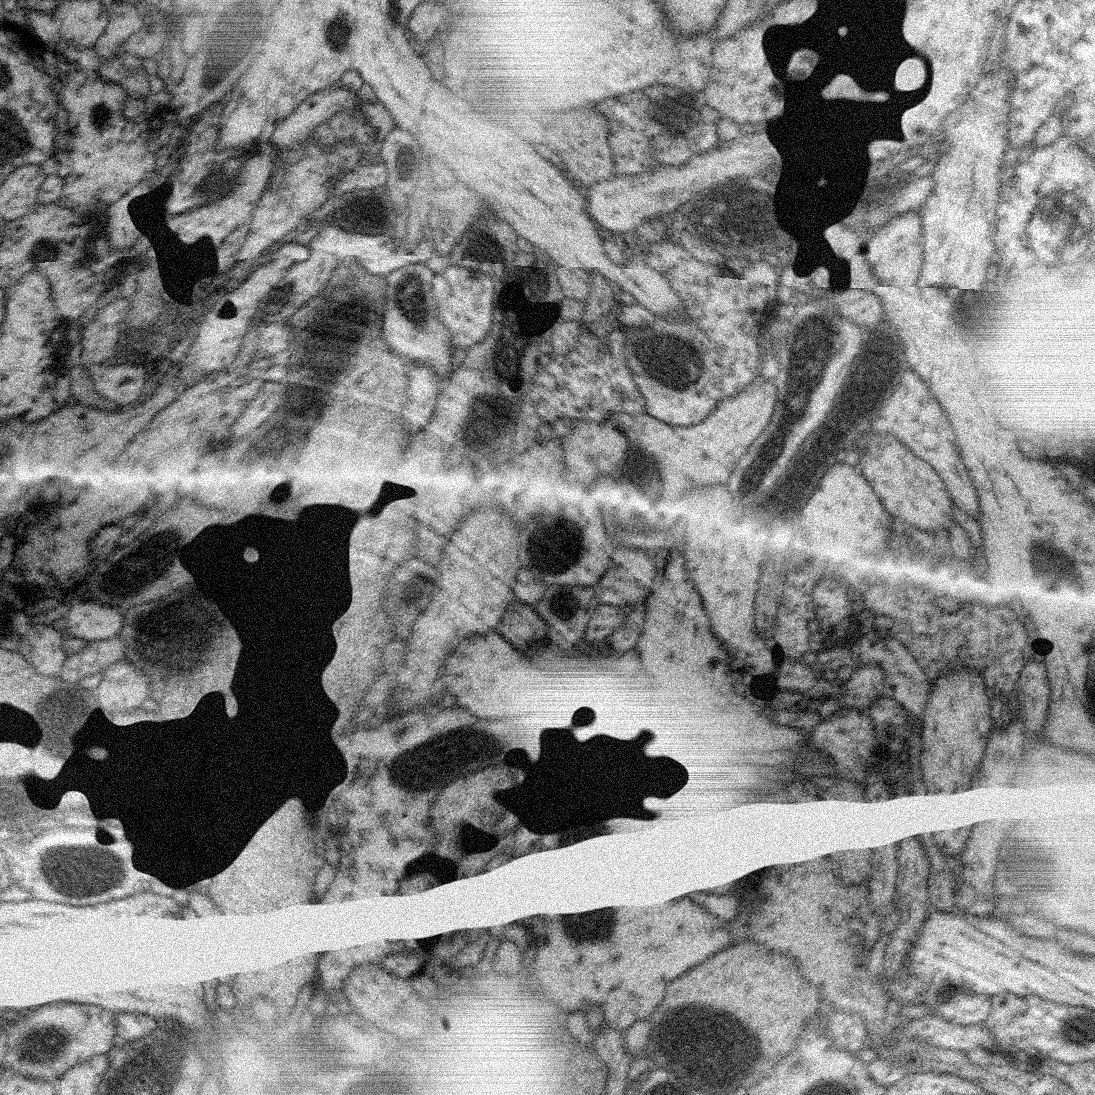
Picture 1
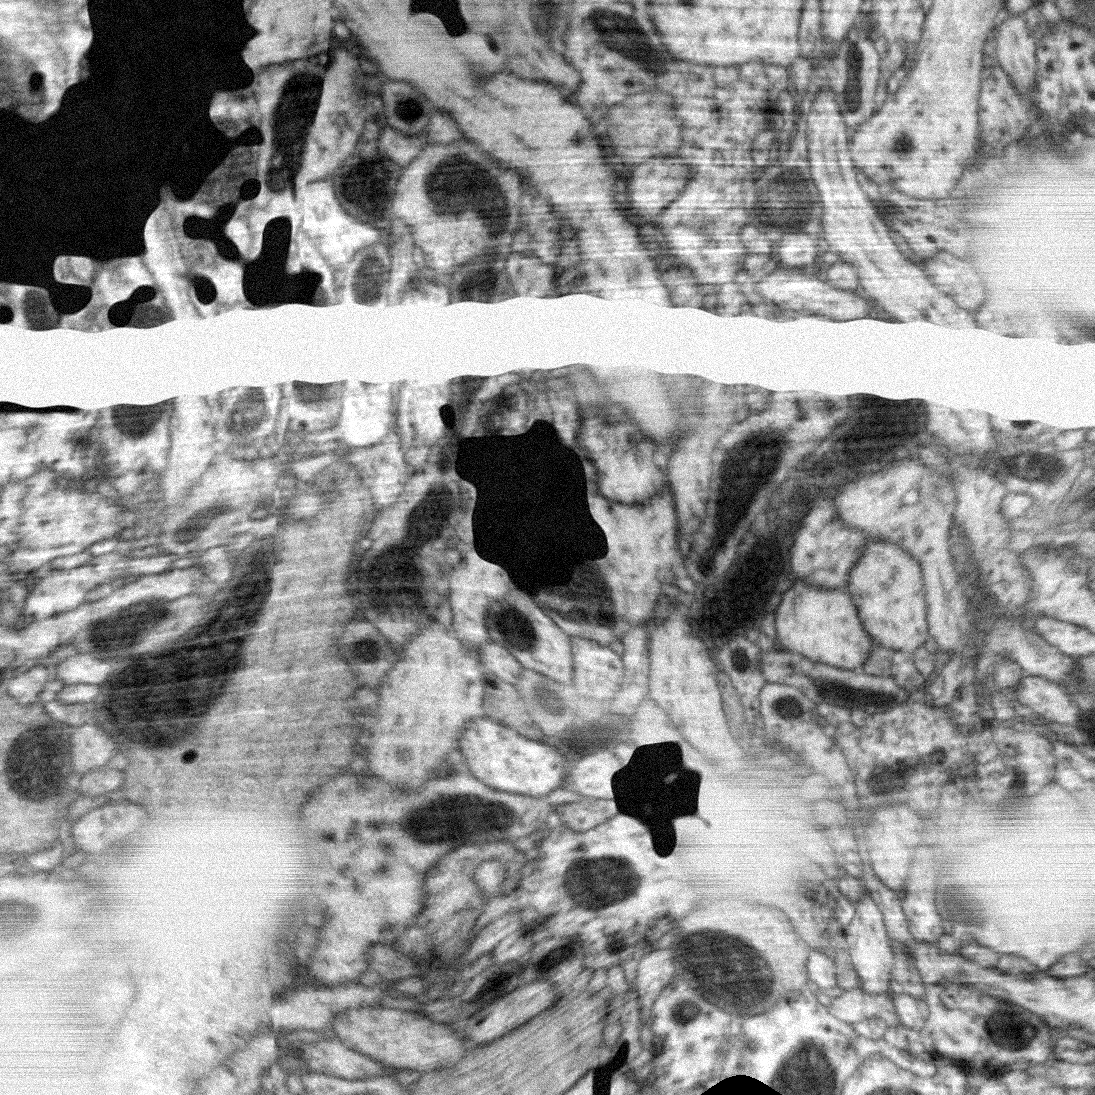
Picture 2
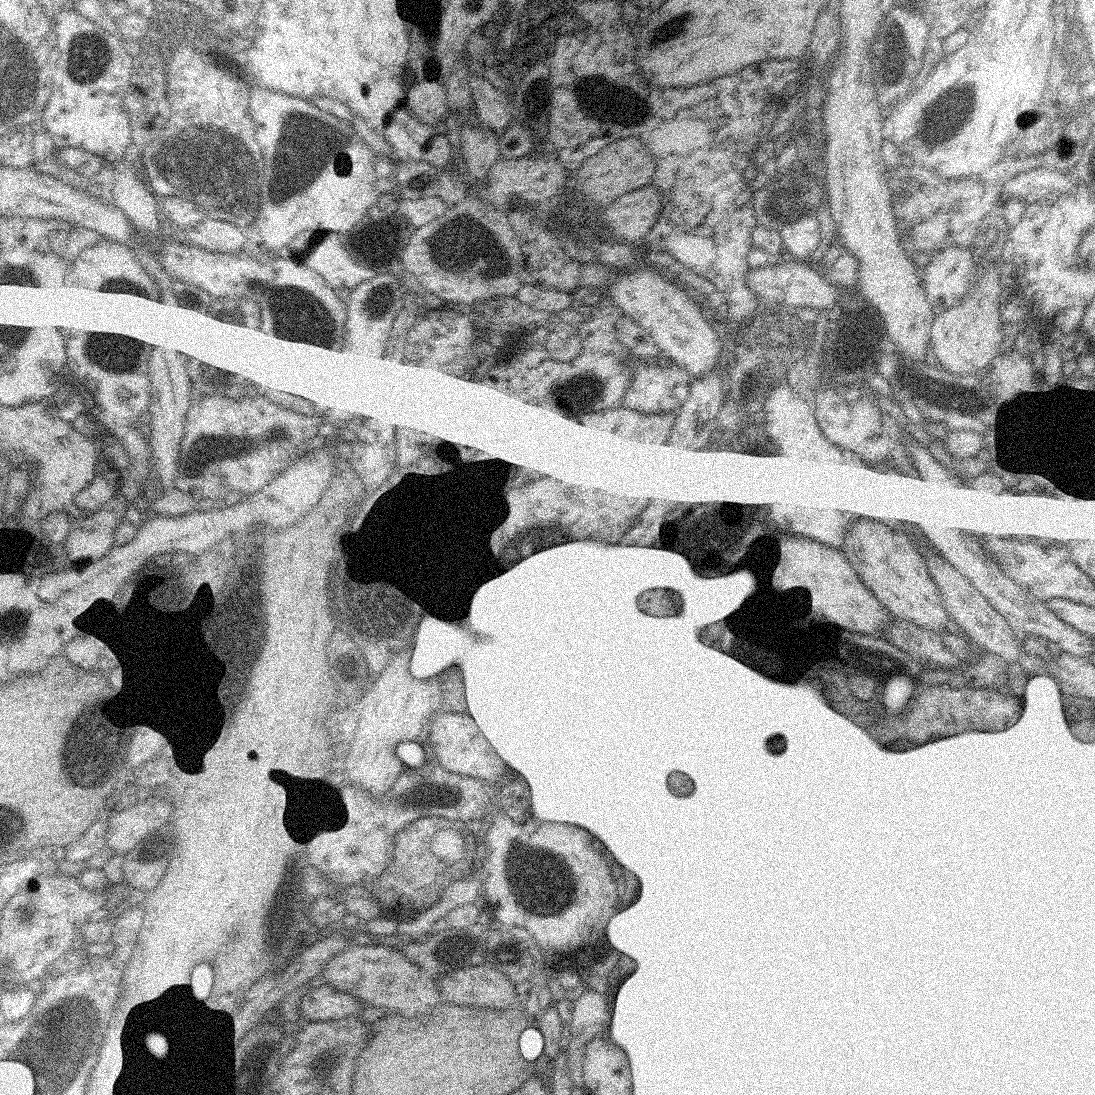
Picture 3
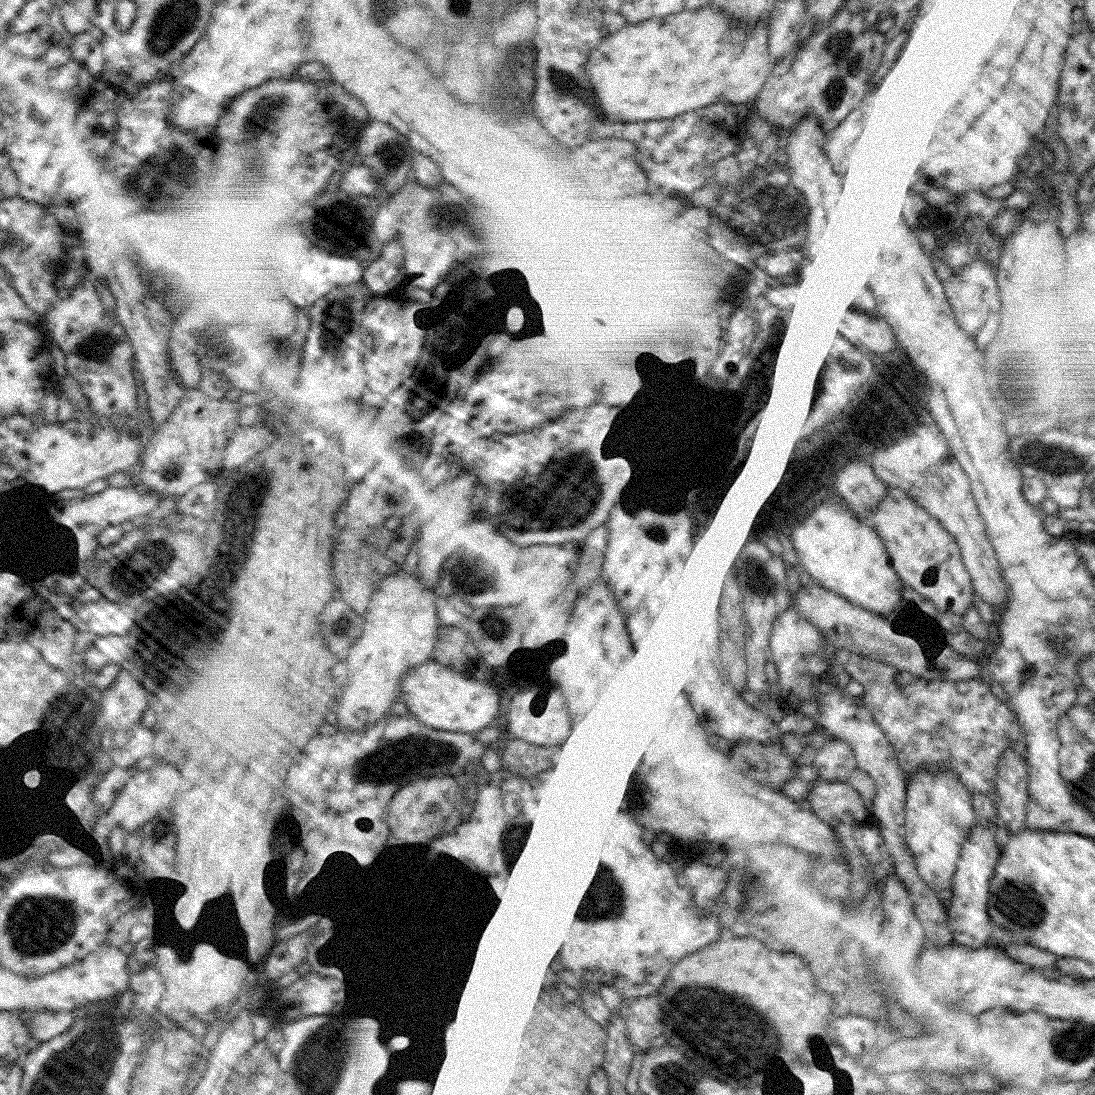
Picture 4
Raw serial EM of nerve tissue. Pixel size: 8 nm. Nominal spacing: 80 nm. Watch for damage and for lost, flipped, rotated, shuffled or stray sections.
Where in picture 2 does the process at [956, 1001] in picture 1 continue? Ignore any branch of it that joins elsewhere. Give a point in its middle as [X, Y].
[911, 1015]

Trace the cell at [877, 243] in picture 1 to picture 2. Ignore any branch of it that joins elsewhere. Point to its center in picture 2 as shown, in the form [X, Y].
[956, 277]

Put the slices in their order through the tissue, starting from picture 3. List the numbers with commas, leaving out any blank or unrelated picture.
3, 2, 4, 1

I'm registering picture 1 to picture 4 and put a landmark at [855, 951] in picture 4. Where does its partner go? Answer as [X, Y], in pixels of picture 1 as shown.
[845, 940]

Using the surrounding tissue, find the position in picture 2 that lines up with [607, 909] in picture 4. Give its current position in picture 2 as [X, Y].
[621, 891]

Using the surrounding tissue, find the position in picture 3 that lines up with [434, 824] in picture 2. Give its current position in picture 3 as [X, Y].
[403, 799]

